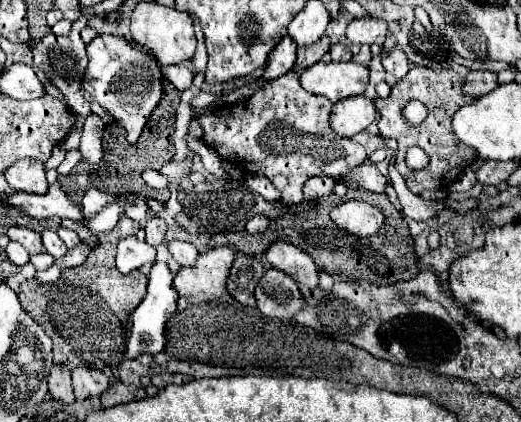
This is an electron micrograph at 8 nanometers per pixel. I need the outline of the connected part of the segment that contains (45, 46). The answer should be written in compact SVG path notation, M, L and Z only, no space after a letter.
M75 21L73 29L67 37L59 37L59 35L49 33L43 39L33 41L29 47L31 47L31 53L33 53L35 67L39 67L53 81L53 85L65 95L69 107L77 115L87 117L91 113L91 107L89 107L89 101L81 93L81 81L83 81L83 75L85 75L85 69L87 69L87 55L85 55L85 43L81 41L79 31L81 31L81 25Z

